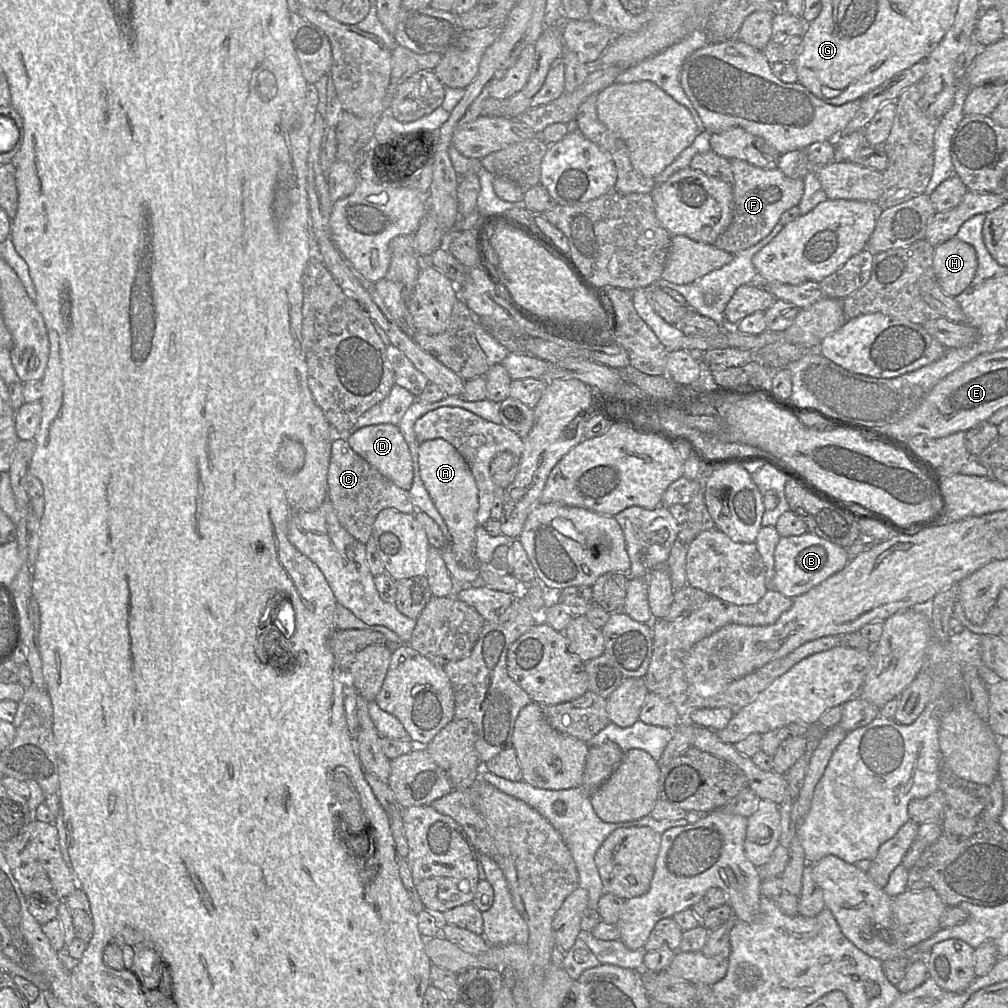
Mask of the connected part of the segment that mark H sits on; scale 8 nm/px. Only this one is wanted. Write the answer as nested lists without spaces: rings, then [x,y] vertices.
[[[951,238],[935,247],[932,268],[937,285],[952,297],[963,292],[973,280],[977,258],[973,248]]]

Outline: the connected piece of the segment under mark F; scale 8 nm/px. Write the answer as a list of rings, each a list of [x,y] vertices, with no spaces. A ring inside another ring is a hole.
[[[731,159],[730,165],[733,172],[732,217],[726,230],[719,235],[714,245],[721,250],[735,254],[756,245],[770,234],[781,215],[800,203],[804,183],[803,179],[784,175],[778,168],[759,168],[738,159]]]

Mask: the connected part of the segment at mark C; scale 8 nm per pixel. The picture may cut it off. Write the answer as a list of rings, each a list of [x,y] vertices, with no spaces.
[[[335,436],[331,443],[327,499],[334,507],[341,525],[356,540],[366,544],[371,538],[373,523],[383,509],[390,508],[405,514],[414,514],[418,510],[409,491],[394,485],[357,455],[348,445],[346,437]]]

